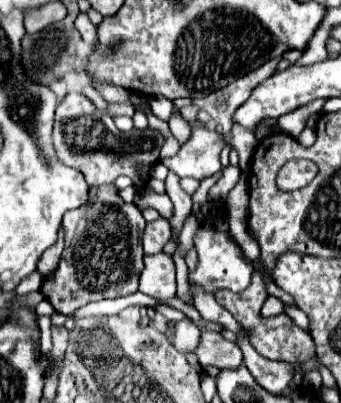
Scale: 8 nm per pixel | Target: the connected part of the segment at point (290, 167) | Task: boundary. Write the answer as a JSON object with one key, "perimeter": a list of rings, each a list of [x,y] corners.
{"perimeter":[[[288,161],[280,169],[276,183],[280,191],[292,191],[292,189],[300,189],[308,185],[316,177],[316,173],[318,169],[314,161]]]}

